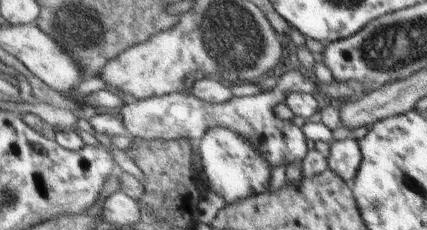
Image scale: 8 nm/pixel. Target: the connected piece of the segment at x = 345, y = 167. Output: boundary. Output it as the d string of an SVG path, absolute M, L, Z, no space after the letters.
M351 136L330 144L330 154L327 158L329 169L347 183L352 182L361 160L361 150Z

